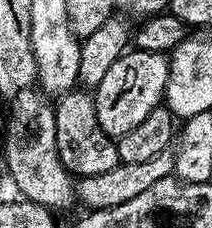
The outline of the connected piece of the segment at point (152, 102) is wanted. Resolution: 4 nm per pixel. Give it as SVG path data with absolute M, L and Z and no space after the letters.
M128 50L121 58L109 68L108 74L104 74L104 79L100 81L100 86L93 89L94 105L96 106L96 118L100 118L100 130L104 134L115 138L128 134L128 130L133 130L135 126L140 126L152 110L163 103L166 94L166 83L168 82L168 70L170 61L160 52L140 52Z

